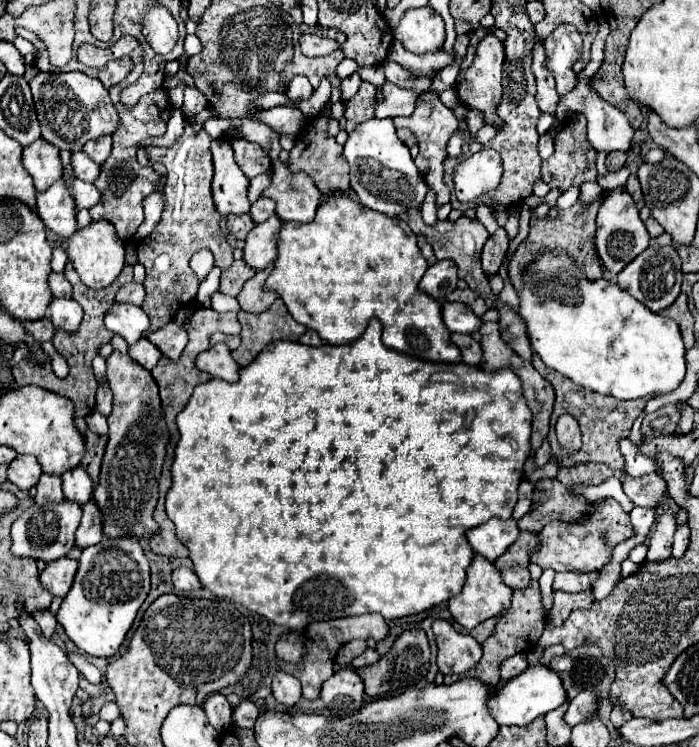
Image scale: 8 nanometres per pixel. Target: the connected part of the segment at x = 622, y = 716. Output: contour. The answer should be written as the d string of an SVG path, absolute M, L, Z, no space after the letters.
M613 705L613 711L610 714L610 720L615 728L620 728L631 719L631 713L623 711L619 705Z

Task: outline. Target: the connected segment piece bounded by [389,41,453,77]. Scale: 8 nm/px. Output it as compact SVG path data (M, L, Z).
M393 41L389 47L389 59L397 61L405 71L409 71L415 77L425 77L425 75L433 75L437 71L441 71L443 67L453 63L453 55L447 53L445 49L439 49L435 53L425 53L423 57L409 53L403 49L403 45L399 41Z

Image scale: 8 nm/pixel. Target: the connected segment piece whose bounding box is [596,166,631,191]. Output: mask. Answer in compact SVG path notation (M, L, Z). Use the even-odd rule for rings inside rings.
M624 166L619 171L609 171L604 176L598 176L596 182L603 188L603 190L609 191L616 187L624 186L630 174L629 169Z

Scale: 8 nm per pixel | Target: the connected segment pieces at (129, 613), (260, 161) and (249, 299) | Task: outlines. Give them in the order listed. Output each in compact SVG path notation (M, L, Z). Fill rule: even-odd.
M135 537L103 539L99 545L83 549L79 571L57 611L57 621L79 649L95 657L111 657L119 651L147 593L149 561L143 555L139 541Z
M239 139L239 141L229 141L233 145L233 151L235 151L235 161L237 165L241 167L241 171L253 179L257 177L259 173L267 171L271 167L271 159L269 155L261 149L261 145L257 143L249 143L245 139Z
M271 267L263 269L263 271L257 271L241 289L241 293L237 295L237 301L241 305L243 311L247 313L263 313L273 301L275 301L275 293L271 291L263 291L263 283L265 279L269 277L271 273Z

